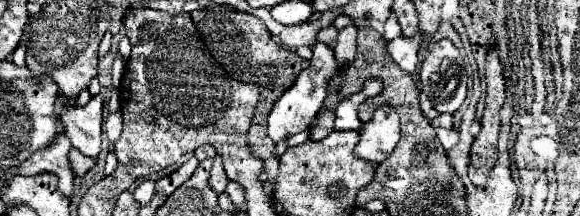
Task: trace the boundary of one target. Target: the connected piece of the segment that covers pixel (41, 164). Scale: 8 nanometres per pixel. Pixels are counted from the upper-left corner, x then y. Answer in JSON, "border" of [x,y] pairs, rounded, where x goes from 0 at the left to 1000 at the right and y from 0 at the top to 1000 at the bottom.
{"border":[[[100,625],[97,653],[79,699],[66,699],[66,718],[55,718],[45,764],[31,773],[31,792],[38,792],[38,810],[62,810],[66,792],[93,801],[100,819],[100,884],[117,921],[124,921],[131,801],[117,736],[121,699],[124,681],[114,625]]]}

